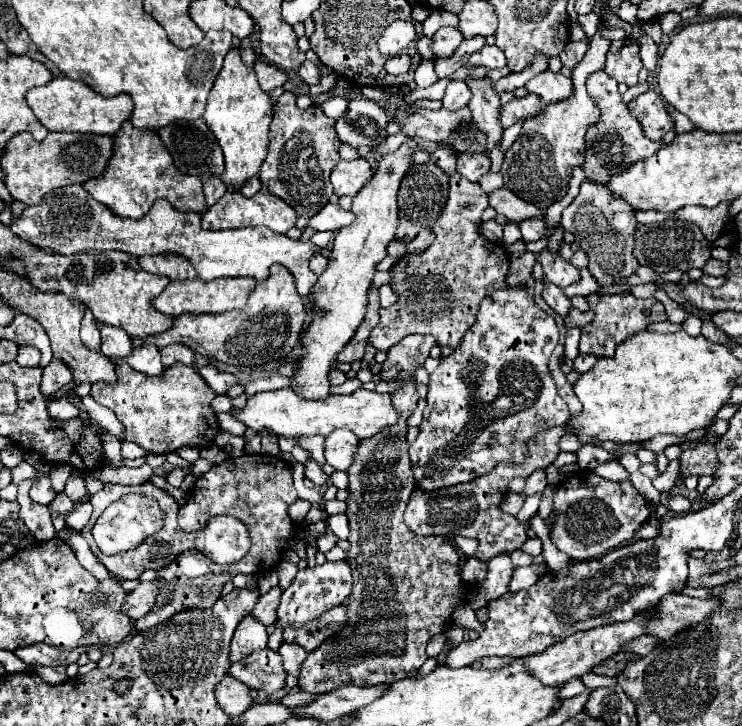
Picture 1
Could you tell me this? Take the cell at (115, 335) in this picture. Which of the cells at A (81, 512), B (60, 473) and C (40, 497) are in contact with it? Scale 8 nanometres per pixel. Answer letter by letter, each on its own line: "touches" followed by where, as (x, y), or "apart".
A: apart
B: apart
C: apart

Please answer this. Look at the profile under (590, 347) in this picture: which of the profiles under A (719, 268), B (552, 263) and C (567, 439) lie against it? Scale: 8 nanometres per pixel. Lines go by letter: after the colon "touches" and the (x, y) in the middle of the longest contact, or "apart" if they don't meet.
A: apart
B: apart
C: apart

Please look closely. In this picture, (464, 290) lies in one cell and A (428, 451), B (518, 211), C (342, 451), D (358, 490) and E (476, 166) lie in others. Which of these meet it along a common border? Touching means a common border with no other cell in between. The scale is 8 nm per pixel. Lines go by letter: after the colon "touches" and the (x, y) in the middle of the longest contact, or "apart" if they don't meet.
A: touches (477, 313)
B: touches (487, 198)
C: apart
D: touches (414, 334)
E: touches (466, 177)

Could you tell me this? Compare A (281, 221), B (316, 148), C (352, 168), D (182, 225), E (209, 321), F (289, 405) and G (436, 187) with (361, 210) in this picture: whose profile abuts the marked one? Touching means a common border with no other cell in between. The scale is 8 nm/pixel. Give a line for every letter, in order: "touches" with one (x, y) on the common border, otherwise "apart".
A: apart
B: apart
C: touches (364, 184)
D: touches (314, 286)
E: touches (301, 335)
F: touches (305, 395)
G: touches (397, 201)

